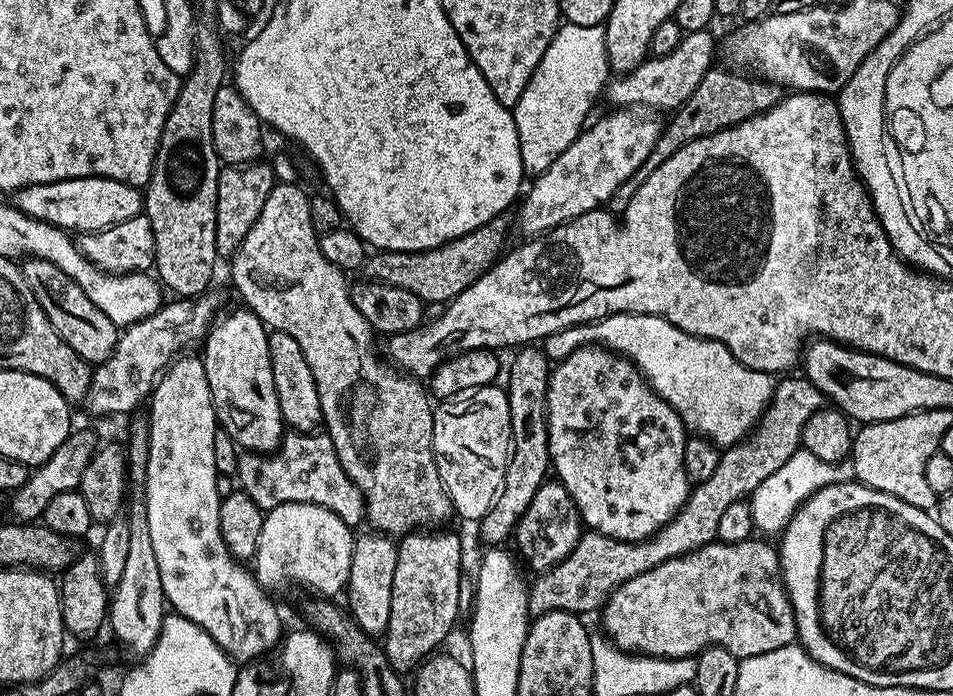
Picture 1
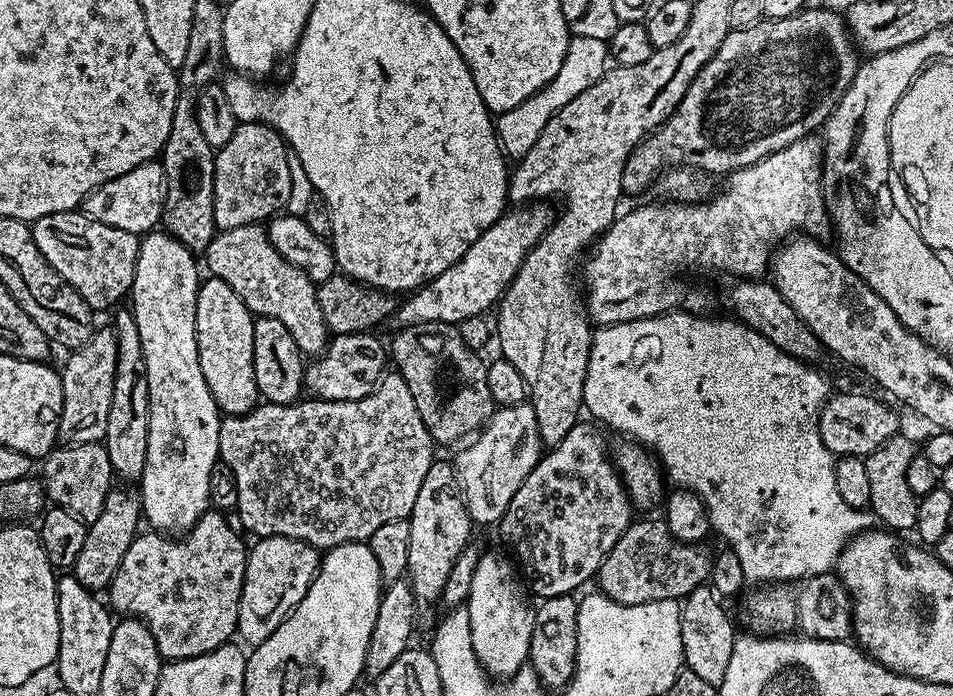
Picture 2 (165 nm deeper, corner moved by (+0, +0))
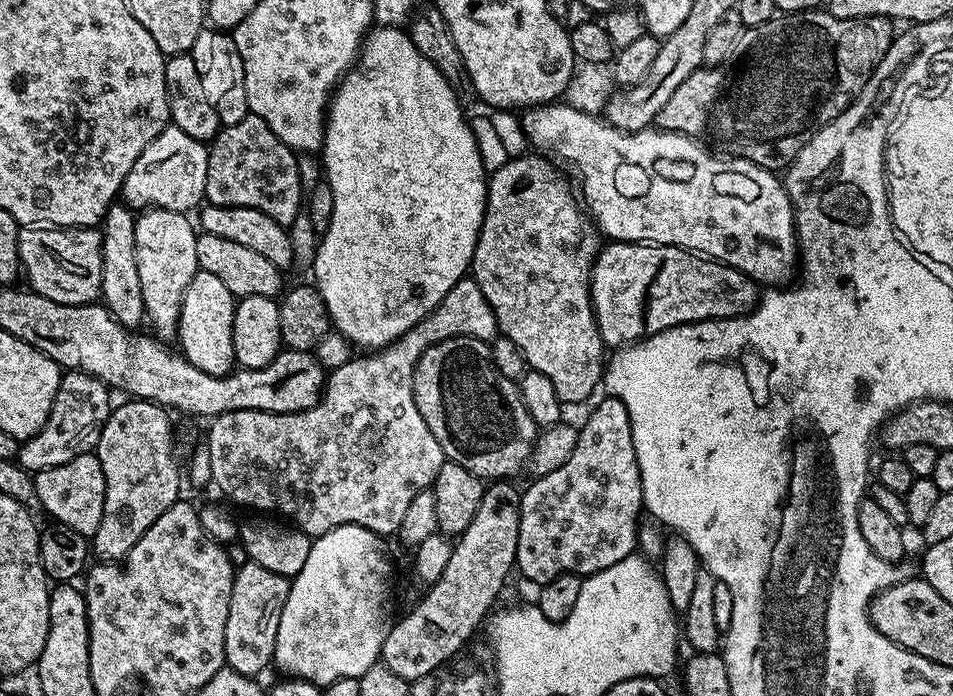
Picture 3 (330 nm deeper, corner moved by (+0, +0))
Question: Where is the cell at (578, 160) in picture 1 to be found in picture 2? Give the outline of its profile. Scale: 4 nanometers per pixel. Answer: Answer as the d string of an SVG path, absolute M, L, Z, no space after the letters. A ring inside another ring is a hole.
M532 202L517 207L520 208L517 212L505 211L495 224L491 224L480 235L478 242L474 242L470 250L466 250L466 254L462 254L462 258L450 266L450 270L442 270L438 278L401 299L396 312L391 316L391 323L396 323L397 329L422 322L458 325L466 318L484 316L487 308L495 309L504 291L512 285L512 279L518 274L526 254L551 228L554 212L548 206L544 202Z

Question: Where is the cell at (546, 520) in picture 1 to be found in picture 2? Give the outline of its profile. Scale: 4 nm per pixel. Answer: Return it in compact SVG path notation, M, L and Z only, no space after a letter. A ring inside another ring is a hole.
M577 422L562 442L541 455L526 482L518 486L518 494L510 498L510 506L498 525L500 536L509 549L504 548L514 557L528 588L540 598L575 593L575 588L582 587L591 576L593 579L606 554L614 550L614 542L622 538L634 519L634 505L628 498L615 463L610 459L610 448L608 452L603 434L596 429L599 427L595 423L584 423Z

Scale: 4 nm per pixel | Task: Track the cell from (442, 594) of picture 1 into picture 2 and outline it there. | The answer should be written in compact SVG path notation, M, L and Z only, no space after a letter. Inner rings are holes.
M440 458L433 459L430 470L426 470L426 482L418 490L414 510L408 517L410 522L410 558L406 579L416 599L417 613L428 612L437 603L441 603L446 578L454 570L458 554L473 539L474 521L470 518L468 507L460 490L460 481L456 478L456 469Z

